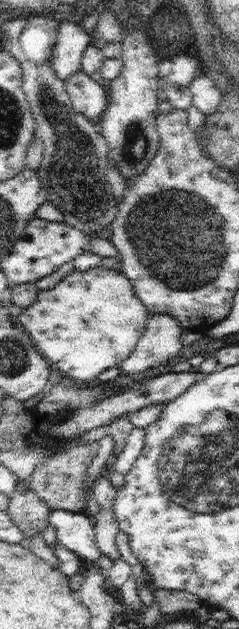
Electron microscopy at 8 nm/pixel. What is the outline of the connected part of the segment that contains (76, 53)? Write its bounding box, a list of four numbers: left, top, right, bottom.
[53,16,95,83]

